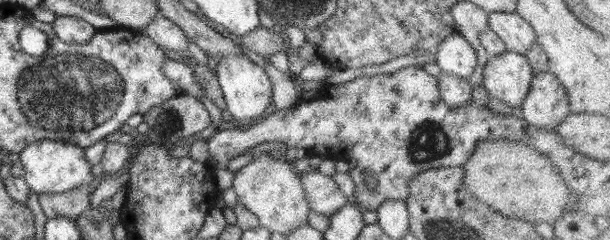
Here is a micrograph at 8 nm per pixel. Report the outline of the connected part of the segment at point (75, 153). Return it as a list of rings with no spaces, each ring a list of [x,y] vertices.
[[[36,139],[19,152],[24,178],[37,193],[55,193],[72,190],[81,184],[90,185],[93,180],[92,165],[86,161],[85,147],[50,139]]]

